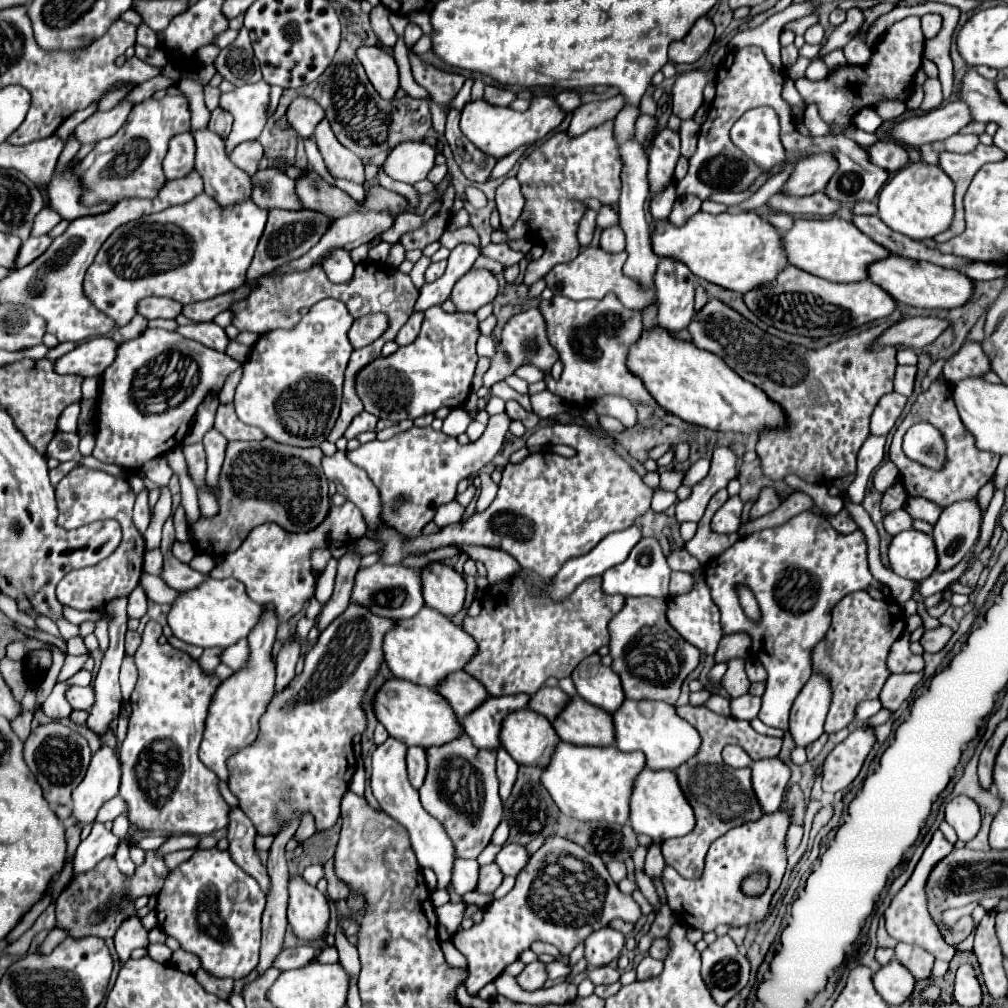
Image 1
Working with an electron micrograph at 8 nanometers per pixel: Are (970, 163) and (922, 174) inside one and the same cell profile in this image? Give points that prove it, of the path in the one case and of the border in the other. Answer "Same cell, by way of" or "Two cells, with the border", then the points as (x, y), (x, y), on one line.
Two cells, with the border (934, 240), (939, 234), (947, 231), (954, 220), (954, 182), (941, 170), (939, 165)

